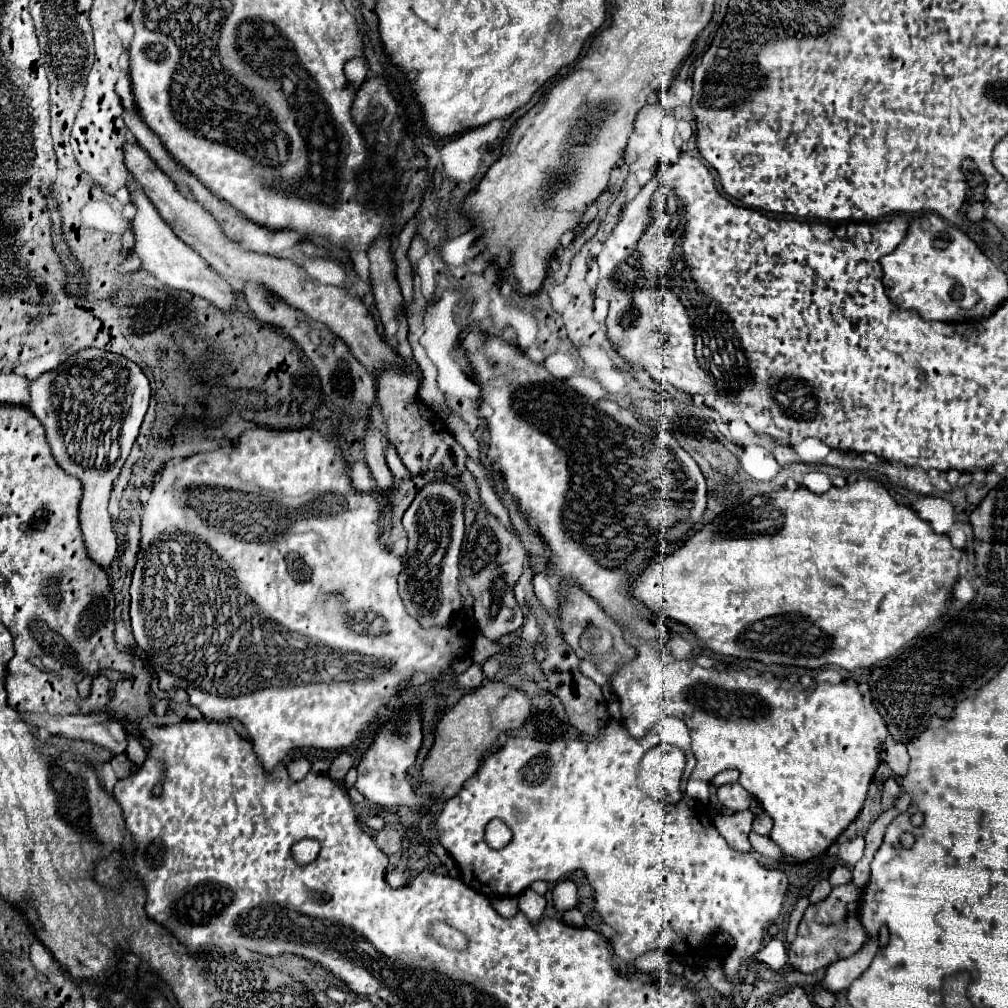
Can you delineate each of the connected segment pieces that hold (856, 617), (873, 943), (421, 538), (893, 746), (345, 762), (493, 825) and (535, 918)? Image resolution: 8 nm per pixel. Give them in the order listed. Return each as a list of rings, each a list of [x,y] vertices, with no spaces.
[[[863,478],[843,488],[833,486],[825,494],[813,494],[811,490],[801,486],[795,492],[779,490],[779,492],[755,496],[745,506],[729,510],[723,516],[719,516],[715,522],[703,526],[675,554],[665,556],[663,560],[653,560],[651,566],[635,582],[633,596],[639,598],[655,614],[687,624],[697,634],[699,642],[705,648],[725,656],[751,658],[765,664],[789,664],[789,666],[805,666],[805,668],[839,666],[845,670],[857,670],[857,668],[869,668],[893,656],[899,648],[903,648],[907,642],[911,642],[915,636],[919,636],[923,630],[927,630],[943,616],[943,610],[953,598],[953,586],[959,580],[961,556],[963,556],[963,548],[953,548],[951,538],[947,534],[933,532],[929,522],[919,518],[917,512],[913,512],[909,506],[897,504],[881,482],[873,478]]]
[[[869,940],[857,954],[827,966],[825,976],[821,980],[821,988],[835,994],[849,988],[851,982],[859,978],[865,972],[865,968],[869,968],[875,952],[877,952],[877,940]]]
[[[435,480],[425,484],[411,506],[407,508],[403,516],[403,526],[409,536],[409,548],[403,556],[403,570],[399,574],[399,596],[405,602],[407,612],[419,620],[423,626],[435,626],[435,624],[447,624],[451,616],[455,616],[461,610],[461,594],[457,588],[459,578],[459,554],[461,554],[461,542],[463,542],[463,494],[447,480]]]
[[[891,736],[881,742],[881,758],[891,766],[895,776],[903,776],[907,772],[907,764],[909,764],[907,748],[905,744],[893,740]]]
[[[339,754],[339,756],[333,760],[331,768],[329,768],[329,776],[331,776],[333,780],[343,780],[351,766],[353,766],[351,756],[349,756],[349,754]]]
[[[499,818],[491,820],[487,824],[487,828],[485,828],[485,842],[494,849],[501,849],[509,844],[511,836],[513,834],[511,834],[509,826],[503,820],[499,820]]]
[[[525,890],[521,896],[519,896],[519,910],[531,920],[531,922],[539,922],[543,912],[545,912],[545,898],[535,894],[533,890]]]

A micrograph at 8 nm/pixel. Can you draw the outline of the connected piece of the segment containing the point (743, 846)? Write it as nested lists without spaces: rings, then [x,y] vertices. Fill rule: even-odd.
[[[743,810],[731,816],[725,814],[715,814],[713,816],[713,824],[719,830],[719,834],[727,840],[727,844],[735,850],[735,852],[749,852],[751,844],[747,840],[747,834],[751,832],[751,824],[753,824],[753,812],[751,810]]]

